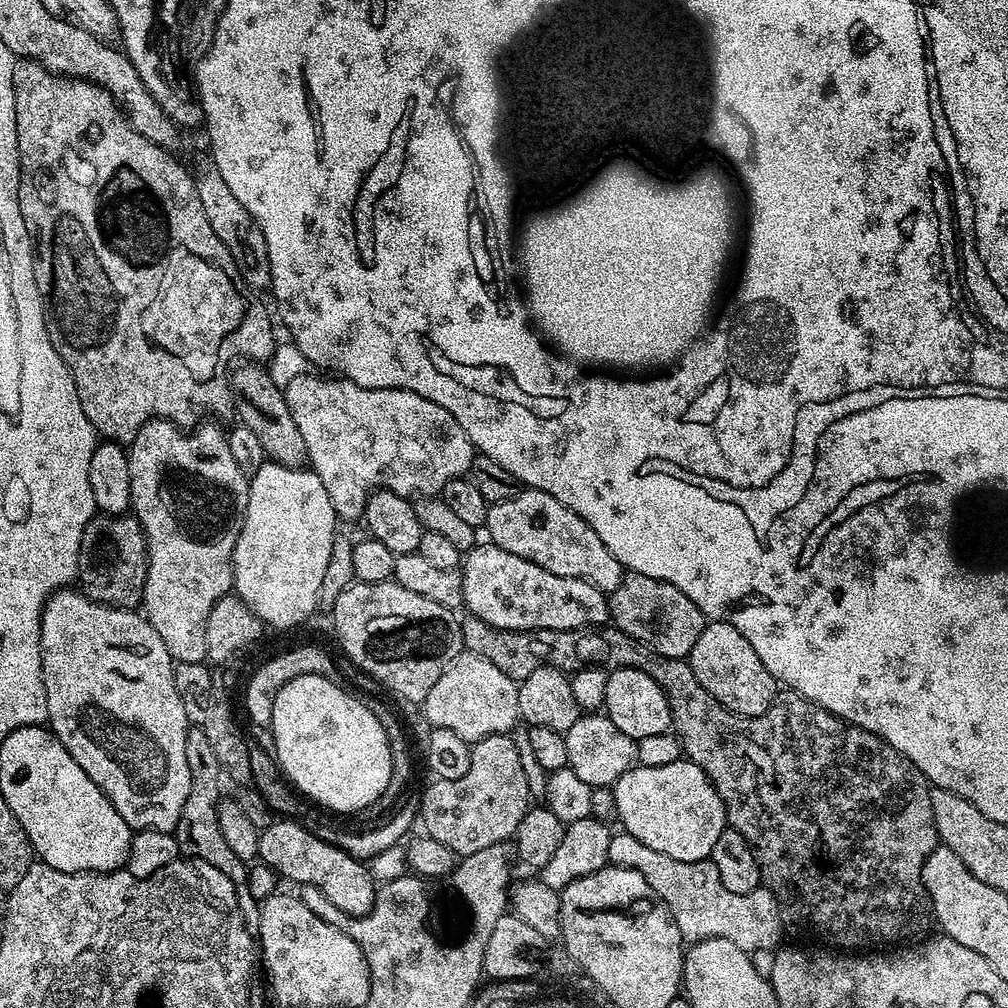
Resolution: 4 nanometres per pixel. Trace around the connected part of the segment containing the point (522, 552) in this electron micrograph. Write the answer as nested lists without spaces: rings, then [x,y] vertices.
[[[525,487],[515,496],[491,505],[487,532],[495,547],[518,554],[518,558],[526,558],[542,570],[550,570],[550,574],[590,582],[605,594],[611,594],[624,581],[626,569],[610,554],[606,542],[574,510],[537,488]]]

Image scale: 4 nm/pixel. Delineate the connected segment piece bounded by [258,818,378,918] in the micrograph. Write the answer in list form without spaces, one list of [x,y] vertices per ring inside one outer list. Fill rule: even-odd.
[[[280,818],[277,824],[272,824],[268,829],[261,831],[258,836],[258,856],[264,859],[276,872],[281,872],[288,880],[293,880],[296,884],[309,884],[312,888],[317,888],[334,907],[340,912],[345,912],[348,916],[360,916],[364,918],[371,913],[377,899],[377,885],[374,883],[372,873],[357,857],[345,852],[343,847],[337,847],[335,843],[323,840],[320,836],[315,836],[308,828],[303,828],[300,824],[288,820],[292,818]]]

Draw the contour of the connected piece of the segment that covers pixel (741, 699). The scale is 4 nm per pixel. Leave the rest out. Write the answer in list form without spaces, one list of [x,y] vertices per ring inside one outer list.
[[[721,620],[705,623],[702,634],[698,634],[698,642],[694,642],[694,650],[686,659],[694,670],[694,678],[698,678],[708,693],[734,714],[761,716],[776,697],[776,677],[766,670],[766,666],[762,666],[762,658],[758,658],[754,646],[750,646],[750,642],[746,642],[732,624]]]

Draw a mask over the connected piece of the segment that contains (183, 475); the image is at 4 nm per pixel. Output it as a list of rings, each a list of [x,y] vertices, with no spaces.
[[[153,418],[141,428],[136,439],[131,441],[130,451],[128,452],[132,508],[136,519],[140,521],[144,528],[144,540],[148,544],[148,573],[144,583],[142,615],[144,619],[150,622],[150,626],[154,626],[154,630],[158,630],[158,638],[162,638],[162,642],[166,642],[166,650],[171,654],[173,661],[182,664],[199,664],[207,657],[206,622],[210,618],[210,610],[214,610],[214,606],[218,601],[233,591],[232,551],[244,521],[244,511],[248,505],[248,490],[250,487],[249,477],[244,476],[242,470],[238,470],[238,462],[234,462],[234,454],[228,449],[225,429],[203,428],[193,431],[191,434],[185,434],[172,421]]]

